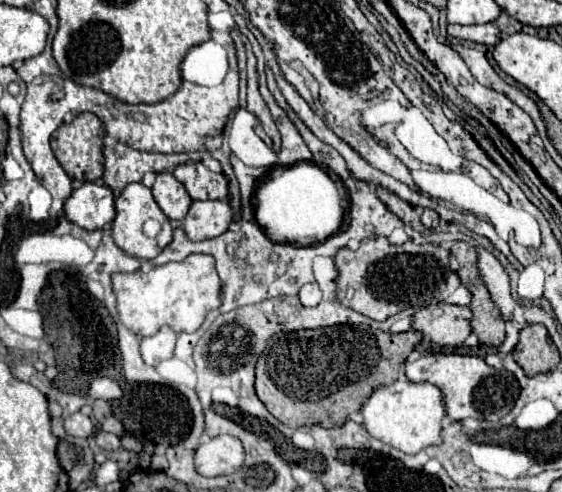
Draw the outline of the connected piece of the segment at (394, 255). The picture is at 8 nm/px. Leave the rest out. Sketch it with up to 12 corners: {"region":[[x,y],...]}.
{"region":[[364,239],[340,249],[340,303],[386,321],[424,307],[450,251]]}

